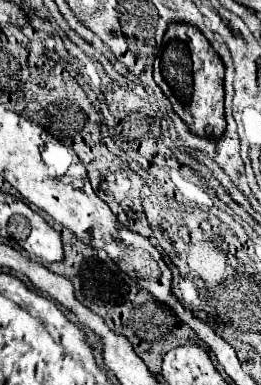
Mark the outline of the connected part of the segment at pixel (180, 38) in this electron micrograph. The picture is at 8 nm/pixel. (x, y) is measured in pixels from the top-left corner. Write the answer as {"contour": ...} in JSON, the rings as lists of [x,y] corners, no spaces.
{"contour":[[[172,23],[164,35],[162,53],[154,61],[154,81],[170,99],[176,115],[198,137],[218,139],[224,135],[224,63],[196,27]]]}

